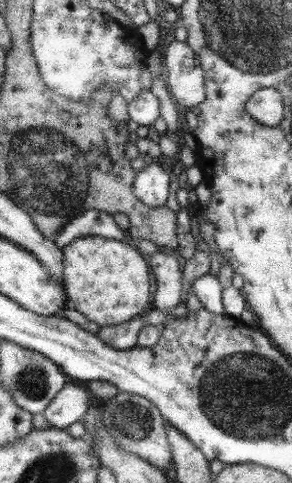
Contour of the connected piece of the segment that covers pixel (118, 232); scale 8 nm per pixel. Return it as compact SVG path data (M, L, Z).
M84 210L82 215L79 215L72 222L62 227L60 233L56 235L52 242L61 250L73 239L84 238L86 236L100 236L106 239L128 241L128 239L124 239L122 229L113 219L113 216L103 211Z

